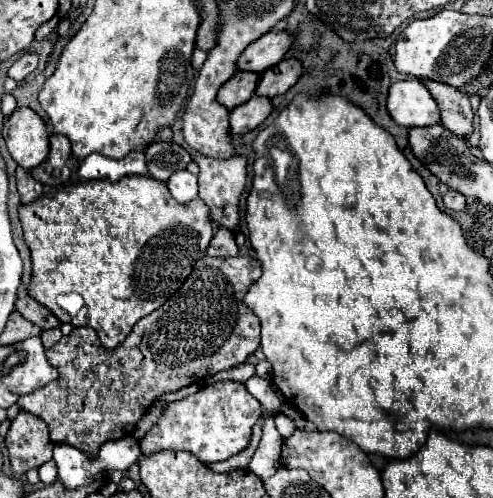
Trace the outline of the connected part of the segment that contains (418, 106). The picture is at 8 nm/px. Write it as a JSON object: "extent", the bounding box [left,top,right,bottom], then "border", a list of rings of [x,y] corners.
{"extent":[387,79,439,127],"border":[[[419,79],[397,81],[389,87],[387,111],[403,127],[427,127],[439,123],[439,107]]]}

